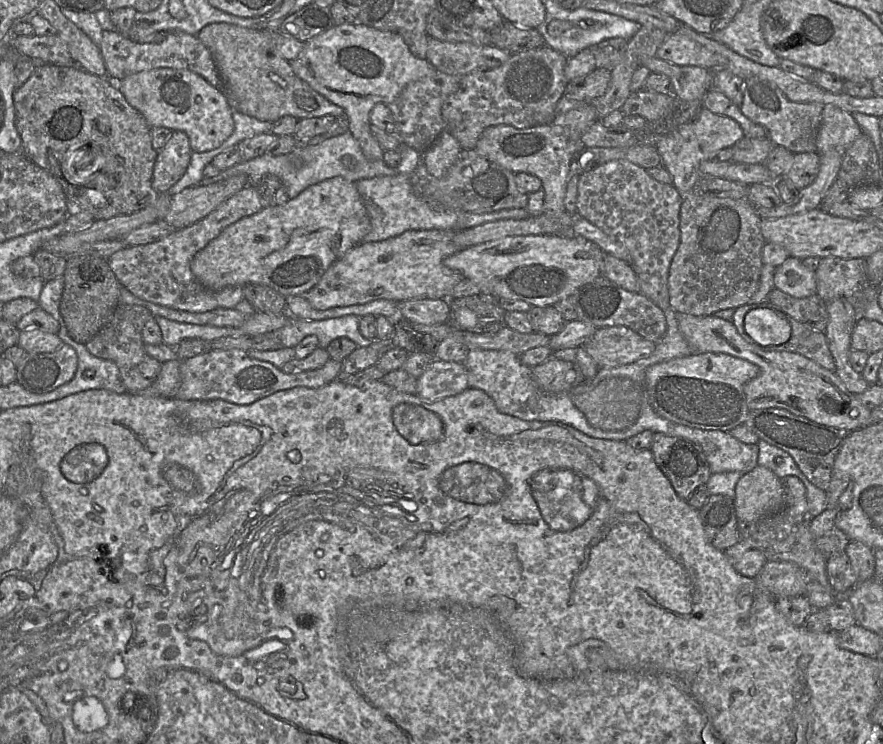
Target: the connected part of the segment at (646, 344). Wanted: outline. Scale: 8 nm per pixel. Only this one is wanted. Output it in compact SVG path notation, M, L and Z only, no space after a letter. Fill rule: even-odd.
M625 326L597 328L582 345L599 368L619 367L647 358L656 346Z

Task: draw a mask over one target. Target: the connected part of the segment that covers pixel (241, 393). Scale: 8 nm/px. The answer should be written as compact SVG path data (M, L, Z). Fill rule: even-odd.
M241 349L208 350L180 363L181 383L174 396L180 400L221 399L235 404L251 404L277 391L294 387L321 388L342 375L342 362L331 358L319 369L287 374L273 364L251 358Z

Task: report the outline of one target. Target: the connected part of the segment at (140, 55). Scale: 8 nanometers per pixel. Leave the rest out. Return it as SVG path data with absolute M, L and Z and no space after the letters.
M104 30L100 51L106 65L108 78L118 82L128 75L157 68L188 69L193 71L215 87L221 88L221 79L215 61L209 49L197 35L179 30L166 31L167 35L161 42L136 42L117 30Z

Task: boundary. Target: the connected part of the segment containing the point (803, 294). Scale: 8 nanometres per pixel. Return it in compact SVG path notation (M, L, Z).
M789 257L776 267L774 286L795 298L806 298L817 293L815 272L795 257Z

